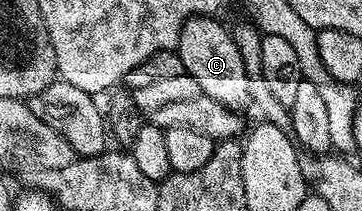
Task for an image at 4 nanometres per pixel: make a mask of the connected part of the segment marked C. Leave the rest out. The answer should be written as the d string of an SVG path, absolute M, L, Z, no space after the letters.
M191 17L181 29L179 43L175 52L183 59L185 72L195 79L198 90L204 96L223 103L234 111L245 111L252 106L252 83L244 67L243 56L235 45L235 39L228 28L226 30L212 17Z

